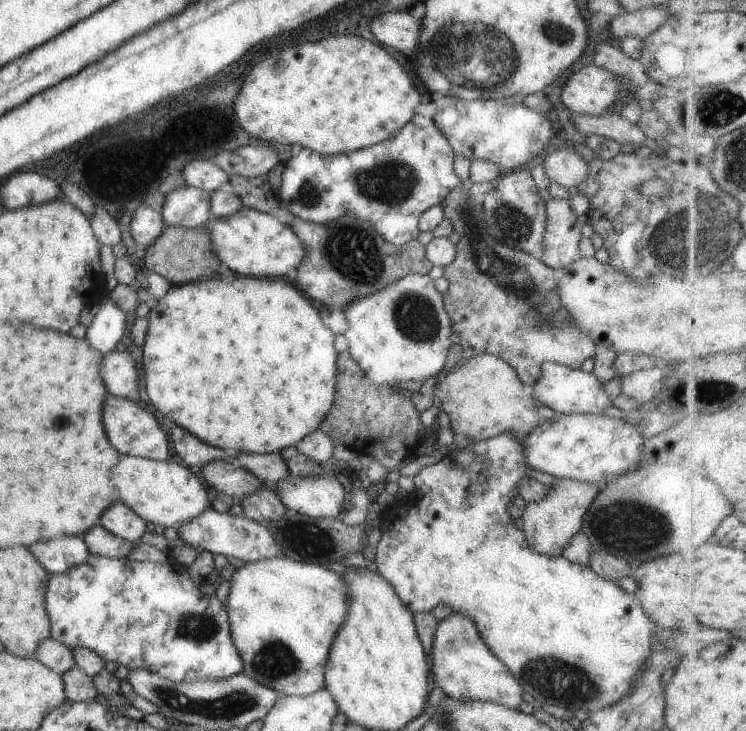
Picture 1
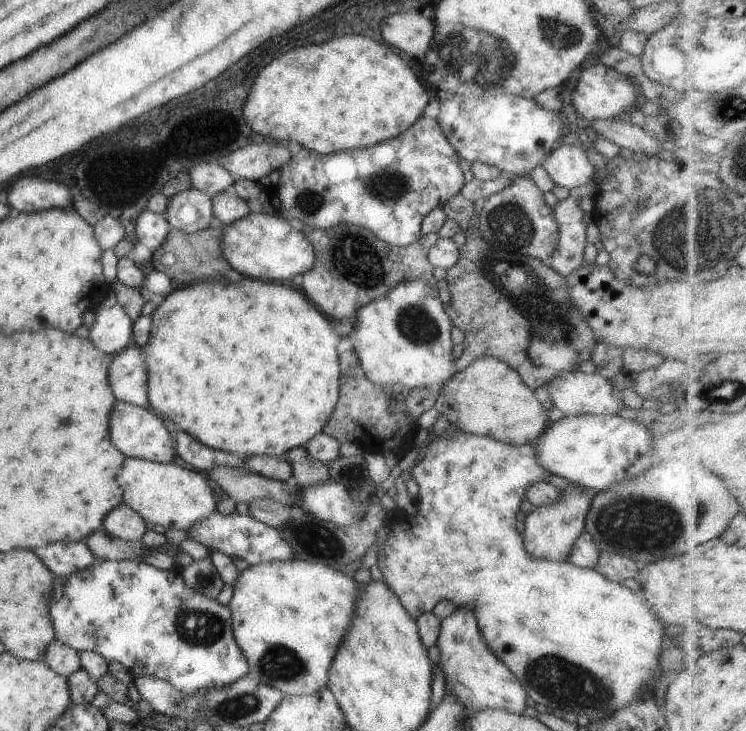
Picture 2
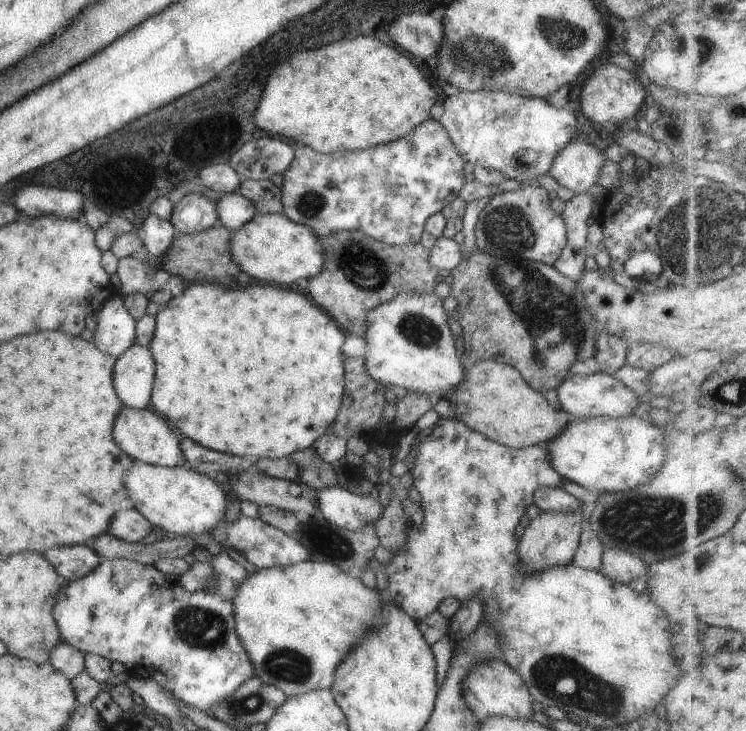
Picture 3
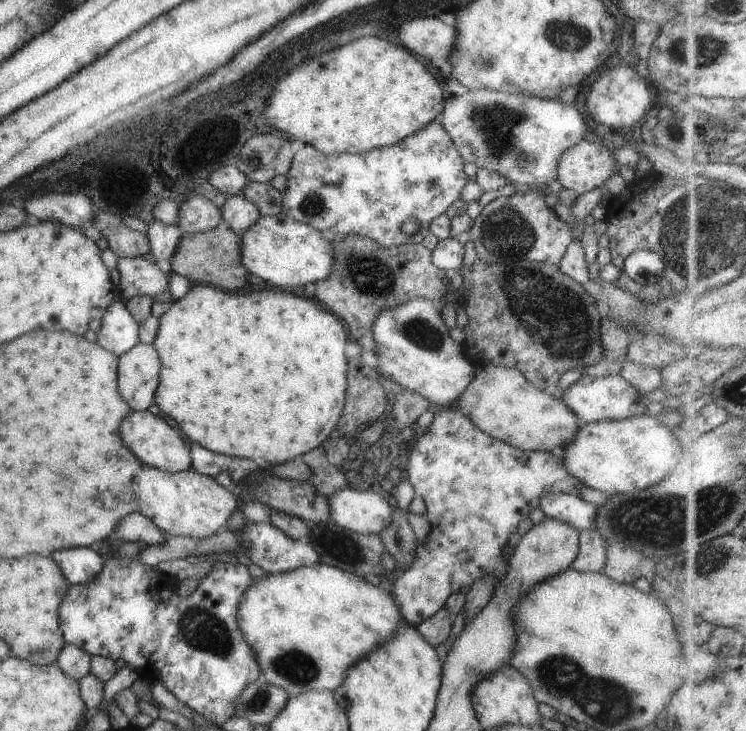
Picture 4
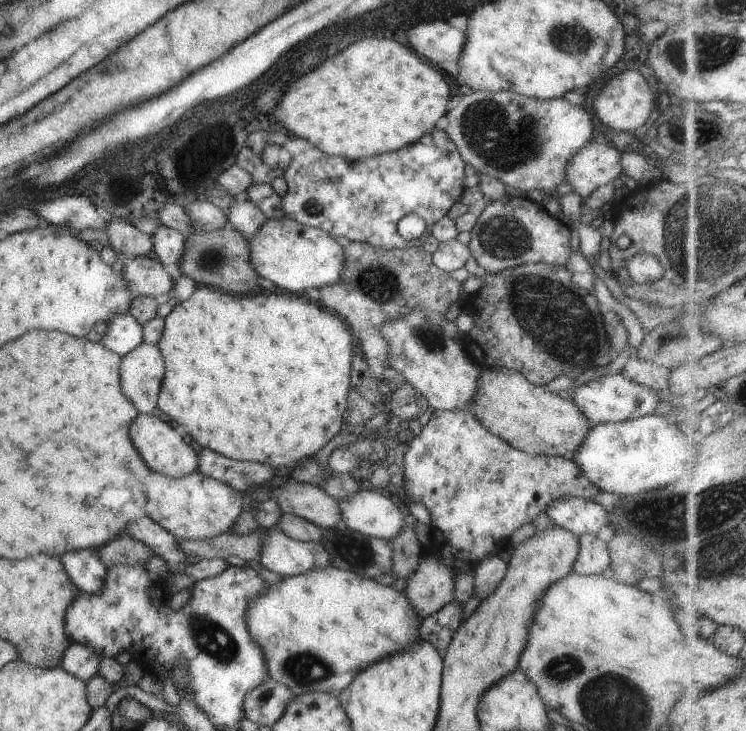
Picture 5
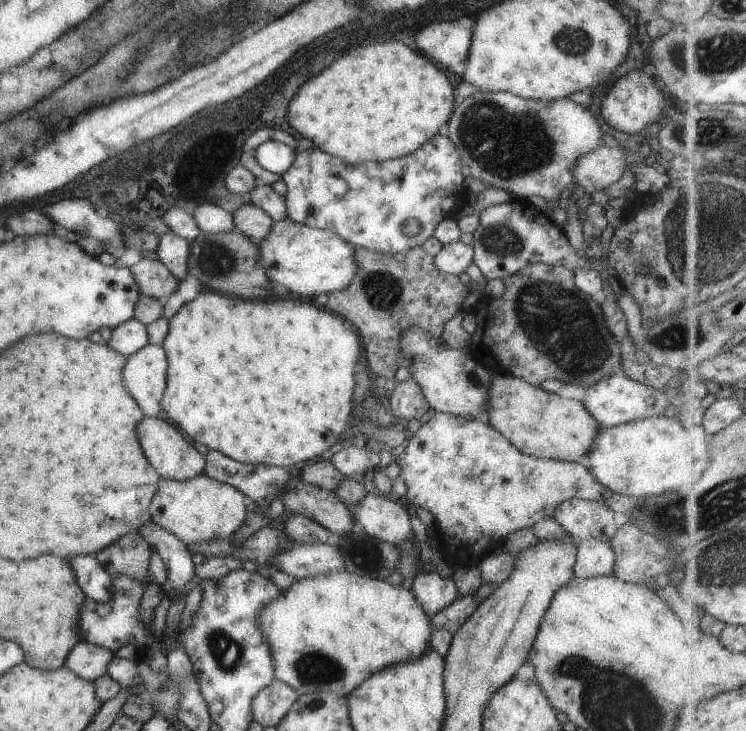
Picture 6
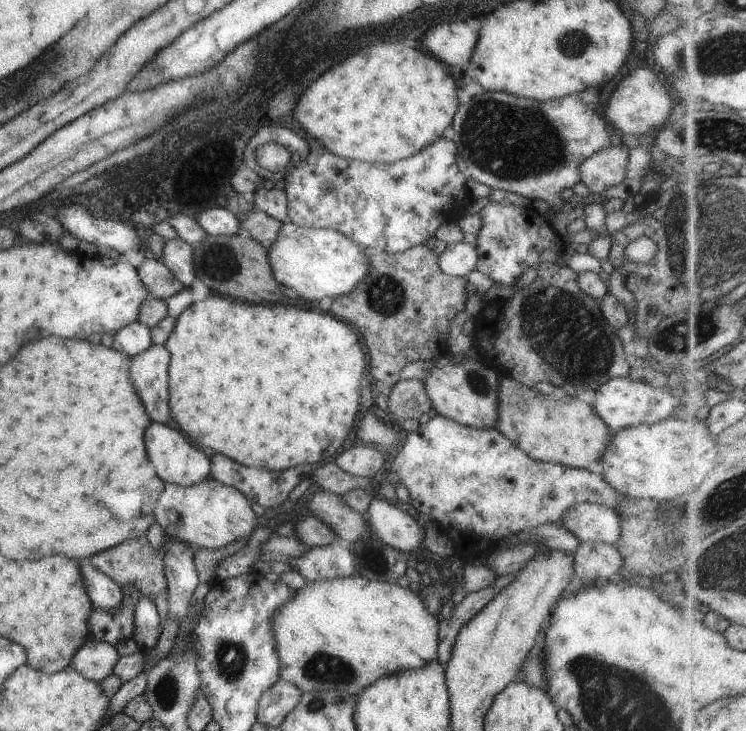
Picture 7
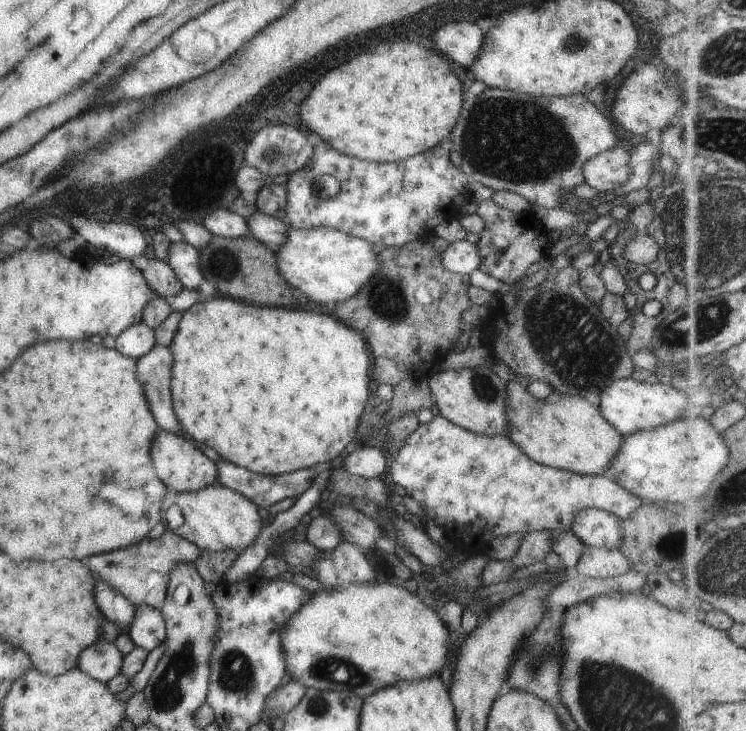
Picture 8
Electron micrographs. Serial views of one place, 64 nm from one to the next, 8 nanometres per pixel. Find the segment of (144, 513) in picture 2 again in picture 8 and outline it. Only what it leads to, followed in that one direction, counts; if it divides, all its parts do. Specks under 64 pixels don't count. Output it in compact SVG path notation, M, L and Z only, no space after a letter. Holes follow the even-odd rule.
M219 482L205 486L195 492L171 492L167 490L165 498L161 500L159 510L164 514L169 506L180 508L183 523L178 528L167 527L175 536L184 538L201 550L209 552L233 552L240 553L253 542L263 526L262 518L256 507L248 498L238 492L221 485Z

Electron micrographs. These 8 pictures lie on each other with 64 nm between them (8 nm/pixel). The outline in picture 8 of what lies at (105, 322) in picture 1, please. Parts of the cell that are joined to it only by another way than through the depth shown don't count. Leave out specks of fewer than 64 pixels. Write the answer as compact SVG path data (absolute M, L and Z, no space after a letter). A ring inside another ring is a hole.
M139 321L130 324L115 337L114 349L122 355L137 359L151 350L153 345L153 329Z

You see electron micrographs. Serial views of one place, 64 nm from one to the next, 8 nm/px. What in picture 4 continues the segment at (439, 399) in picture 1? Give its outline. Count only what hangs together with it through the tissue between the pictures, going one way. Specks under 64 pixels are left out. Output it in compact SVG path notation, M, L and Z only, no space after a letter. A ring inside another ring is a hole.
M483 364L474 368L469 386L465 386L463 394L459 396L459 400L455 404L451 404L447 408L435 406L432 410L433 412L439 412L439 410L459 412L459 414L467 416L469 422L483 434L522 451L543 450L549 452L549 450L554 450L558 452L563 446L573 442L579 428L584 424L563 404L561 399L552 398L549 392L540 391L536 386L527 382L527 379L517 369L493 366L492 364Z

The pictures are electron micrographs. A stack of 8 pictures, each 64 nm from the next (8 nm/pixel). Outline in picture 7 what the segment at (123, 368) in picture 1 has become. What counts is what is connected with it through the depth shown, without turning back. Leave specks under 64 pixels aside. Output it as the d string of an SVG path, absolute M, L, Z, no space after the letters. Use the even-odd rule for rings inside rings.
M151 345L131 357L129 380L152 422L172 424L167 408L169 352L163 345Z

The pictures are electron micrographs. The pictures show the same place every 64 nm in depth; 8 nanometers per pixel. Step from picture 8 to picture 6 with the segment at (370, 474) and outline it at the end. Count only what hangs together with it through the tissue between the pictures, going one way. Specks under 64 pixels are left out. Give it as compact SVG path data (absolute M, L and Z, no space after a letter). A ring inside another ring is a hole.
M351 446L333 454L329 461L339 474L358 479L363 472L377 466L379 456L377 453Z

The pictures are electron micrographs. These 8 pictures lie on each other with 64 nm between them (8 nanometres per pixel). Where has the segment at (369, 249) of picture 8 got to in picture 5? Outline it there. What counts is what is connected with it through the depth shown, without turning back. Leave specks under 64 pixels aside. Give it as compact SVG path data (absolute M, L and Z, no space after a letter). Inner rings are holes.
M283 215L263 220L261 228L257 228L257 232L247 239L251 268L258 276L272 282L277 291L303 292L339 282L343 270L343 247L329 233L299 224Z

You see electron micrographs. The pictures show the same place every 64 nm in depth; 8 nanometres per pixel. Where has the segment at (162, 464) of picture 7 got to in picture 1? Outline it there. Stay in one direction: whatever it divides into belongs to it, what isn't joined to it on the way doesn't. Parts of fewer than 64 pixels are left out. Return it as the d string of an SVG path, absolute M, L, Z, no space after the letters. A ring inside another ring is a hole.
M107 394L103 400L103 428L107 432L109 444L120 455L141 457L155 461L166 461L169 458L169 442L165 431L153 415L145 410L143 404L119 396Z

